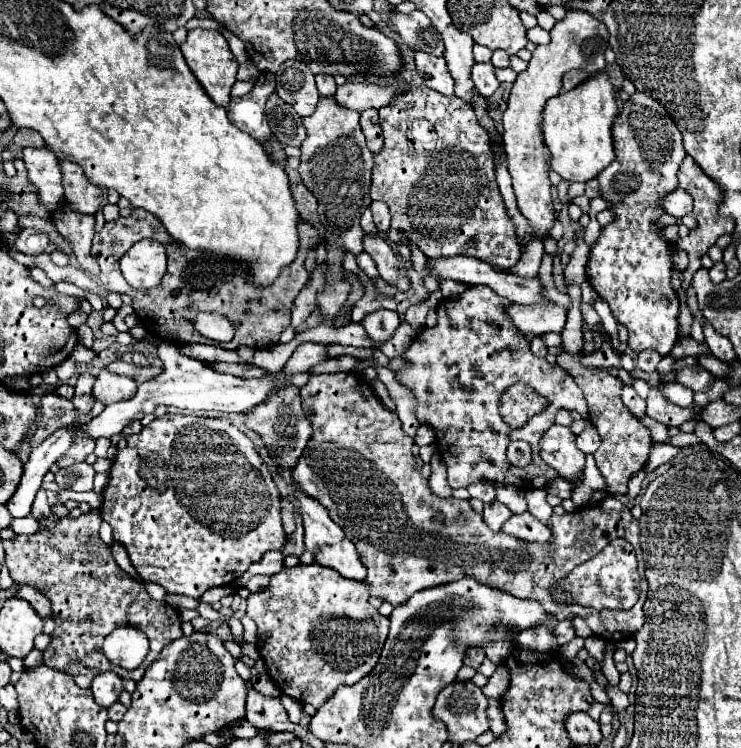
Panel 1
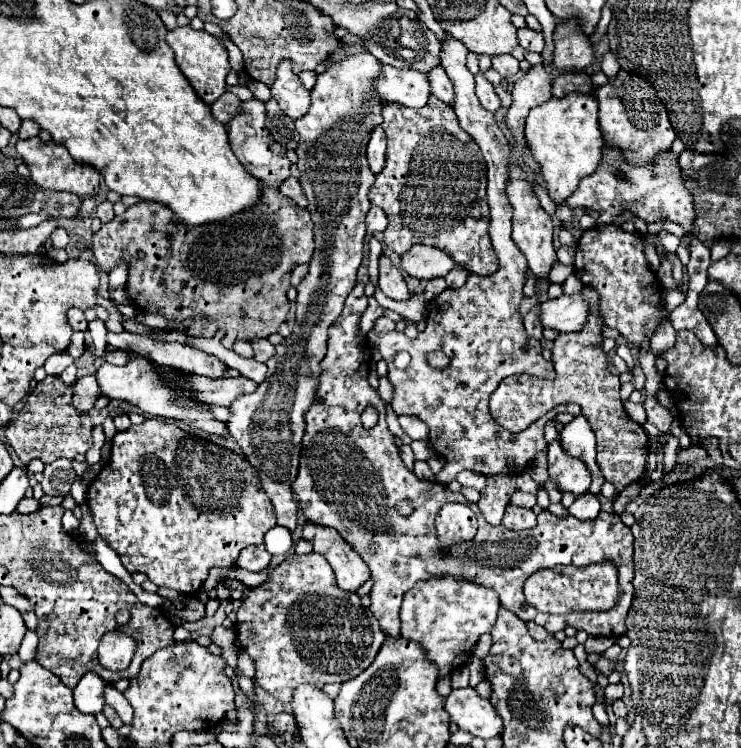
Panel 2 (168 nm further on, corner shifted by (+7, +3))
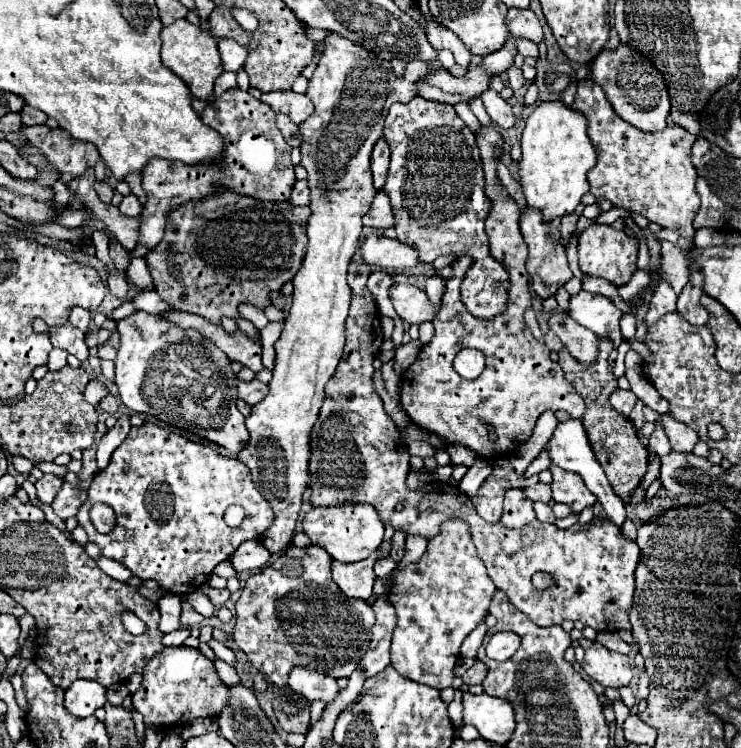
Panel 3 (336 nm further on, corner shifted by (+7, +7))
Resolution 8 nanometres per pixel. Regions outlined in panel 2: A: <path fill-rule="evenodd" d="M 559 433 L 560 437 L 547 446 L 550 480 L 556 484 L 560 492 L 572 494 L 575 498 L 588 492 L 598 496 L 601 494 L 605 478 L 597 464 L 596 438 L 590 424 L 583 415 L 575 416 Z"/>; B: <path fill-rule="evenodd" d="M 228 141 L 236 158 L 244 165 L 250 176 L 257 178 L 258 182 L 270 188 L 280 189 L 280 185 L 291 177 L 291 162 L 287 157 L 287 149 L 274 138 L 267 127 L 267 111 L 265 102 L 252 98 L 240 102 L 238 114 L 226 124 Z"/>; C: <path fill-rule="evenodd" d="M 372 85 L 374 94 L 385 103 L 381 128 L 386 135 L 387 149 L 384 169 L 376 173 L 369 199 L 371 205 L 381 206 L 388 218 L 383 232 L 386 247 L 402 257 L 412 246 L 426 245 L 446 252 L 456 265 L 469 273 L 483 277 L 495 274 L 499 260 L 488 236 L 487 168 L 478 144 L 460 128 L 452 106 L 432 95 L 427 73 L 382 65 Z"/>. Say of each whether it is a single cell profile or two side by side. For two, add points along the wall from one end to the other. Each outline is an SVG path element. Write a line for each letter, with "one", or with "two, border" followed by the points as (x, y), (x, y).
A: two, border (557, 439), (562, 448), (569, 455), (577, 458), (589, 472), (590, 485), (588, 491)
B: one
C: two, border (432, 96), (423, 106), (419, 107), (402, 106), (395, 102), (385, 103)

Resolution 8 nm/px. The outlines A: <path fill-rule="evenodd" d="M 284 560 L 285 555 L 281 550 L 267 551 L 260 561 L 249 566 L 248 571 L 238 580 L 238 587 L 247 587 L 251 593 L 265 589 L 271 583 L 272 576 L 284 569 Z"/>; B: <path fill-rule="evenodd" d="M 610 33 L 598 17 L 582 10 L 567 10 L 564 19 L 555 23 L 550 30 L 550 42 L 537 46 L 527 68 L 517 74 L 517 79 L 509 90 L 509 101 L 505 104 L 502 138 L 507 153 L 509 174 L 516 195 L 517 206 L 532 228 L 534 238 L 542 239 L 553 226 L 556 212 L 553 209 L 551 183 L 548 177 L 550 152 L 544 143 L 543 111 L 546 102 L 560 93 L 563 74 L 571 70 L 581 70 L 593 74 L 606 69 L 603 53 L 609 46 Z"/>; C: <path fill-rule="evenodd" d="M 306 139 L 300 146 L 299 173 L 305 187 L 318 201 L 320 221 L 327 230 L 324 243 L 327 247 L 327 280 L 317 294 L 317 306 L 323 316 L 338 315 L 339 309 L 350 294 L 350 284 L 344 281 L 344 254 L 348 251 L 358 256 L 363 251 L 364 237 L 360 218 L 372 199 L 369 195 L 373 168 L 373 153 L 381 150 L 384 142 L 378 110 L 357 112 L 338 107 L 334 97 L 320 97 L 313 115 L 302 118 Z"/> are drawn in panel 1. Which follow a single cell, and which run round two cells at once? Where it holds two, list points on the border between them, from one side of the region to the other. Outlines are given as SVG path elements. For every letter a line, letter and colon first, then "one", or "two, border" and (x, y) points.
A: two, border (271, 576), (269, 574), (254, 574), (244, 585)
B: one
C: two, border (360, 112), (359, 125), (366, 146), (372, 153)

